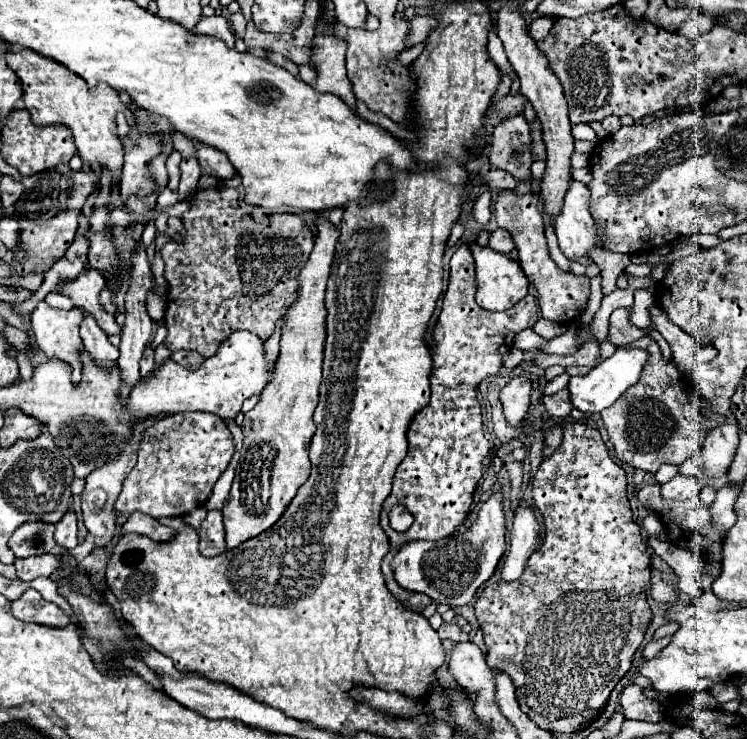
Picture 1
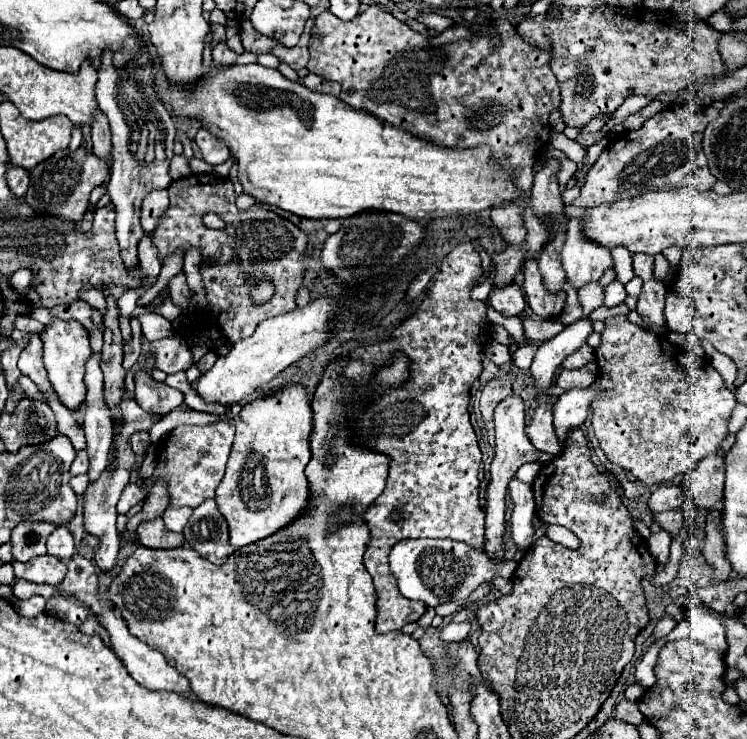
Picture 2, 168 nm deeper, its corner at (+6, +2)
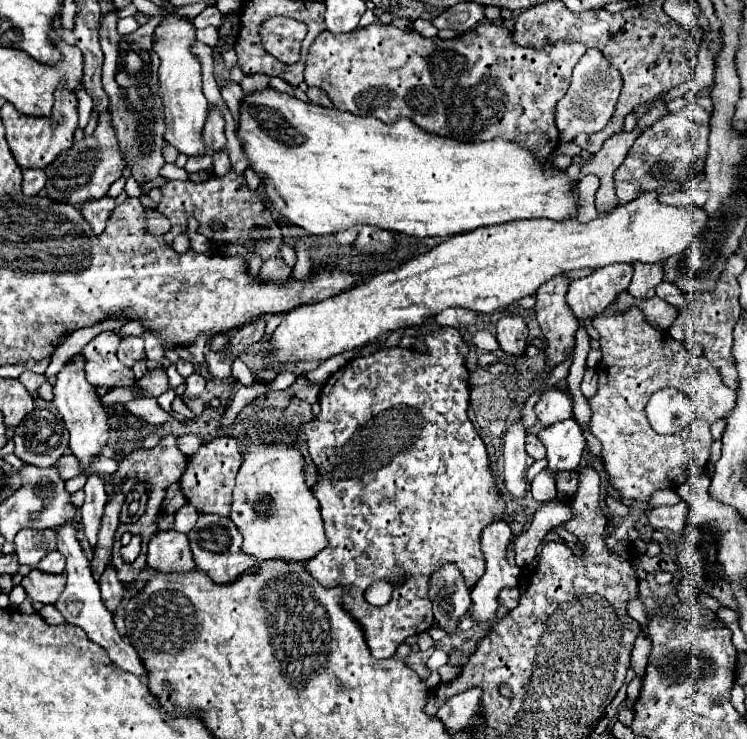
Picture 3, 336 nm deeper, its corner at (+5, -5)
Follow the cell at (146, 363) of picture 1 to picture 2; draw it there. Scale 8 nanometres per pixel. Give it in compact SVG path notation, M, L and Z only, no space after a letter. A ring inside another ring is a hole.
M140 372L136 376L136 402L150 414L162 418L170 414L176 406L180 406L184 402L184 396L180 390L156 382L146 372Z

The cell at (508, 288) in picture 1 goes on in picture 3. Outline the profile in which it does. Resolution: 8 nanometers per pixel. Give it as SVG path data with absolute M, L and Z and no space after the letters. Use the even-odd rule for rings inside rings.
M503 315L497 321L497 341L509 355L521 355L527 347L527 323L523 315Z

